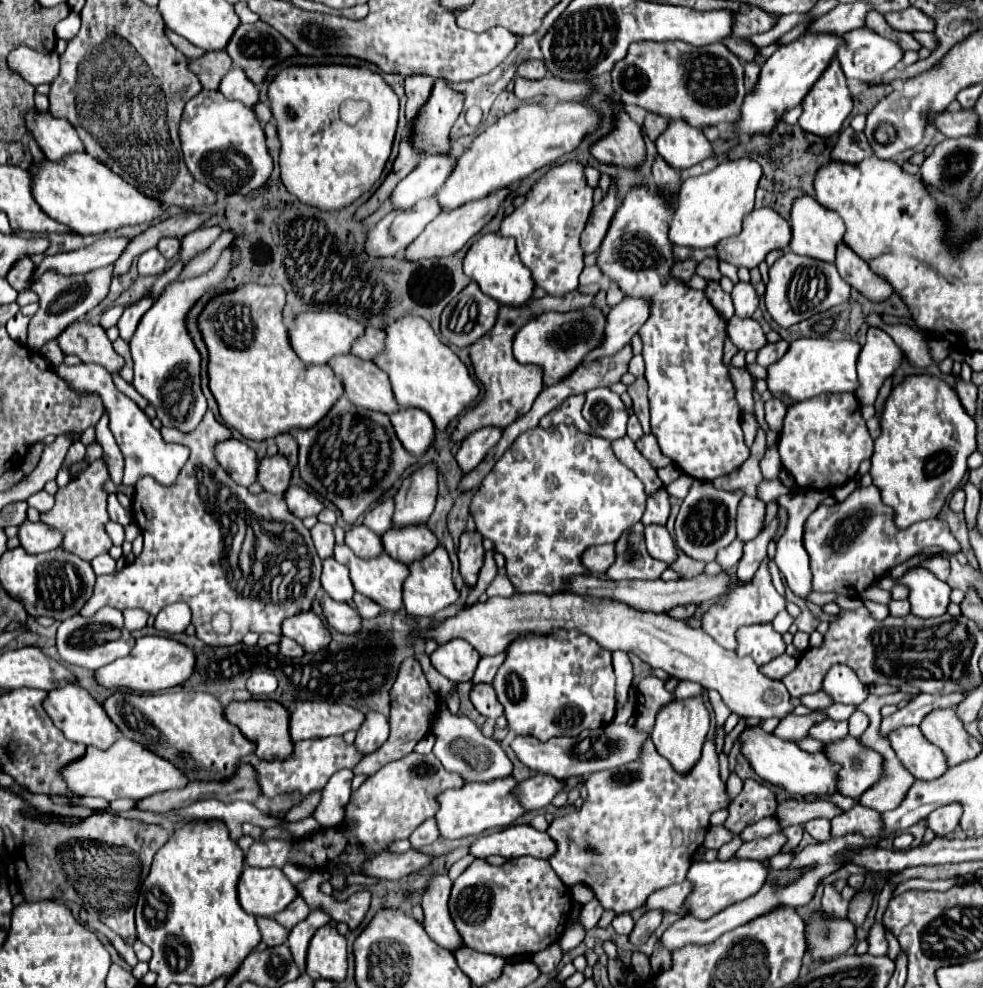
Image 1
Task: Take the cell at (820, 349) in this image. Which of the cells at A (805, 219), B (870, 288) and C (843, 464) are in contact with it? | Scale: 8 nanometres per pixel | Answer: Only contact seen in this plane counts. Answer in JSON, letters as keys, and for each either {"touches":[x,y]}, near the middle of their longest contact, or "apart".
{"A":"apart","B":"apart","C":{"touches":[826,393]}}

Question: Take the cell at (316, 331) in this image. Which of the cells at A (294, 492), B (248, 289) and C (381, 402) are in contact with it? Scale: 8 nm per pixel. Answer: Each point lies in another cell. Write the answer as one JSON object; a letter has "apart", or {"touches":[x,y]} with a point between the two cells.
{"A":"apart","B":{"touches":[297,354]},"C":{"touches":[338,355]}}

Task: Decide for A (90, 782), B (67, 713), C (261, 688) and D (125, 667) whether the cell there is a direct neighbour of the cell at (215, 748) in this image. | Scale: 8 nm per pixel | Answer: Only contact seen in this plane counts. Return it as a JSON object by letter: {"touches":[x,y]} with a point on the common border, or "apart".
{"A":{"touches":[158,755]},"B":{"touches":[111,719]},"C":"apart","D":{"touches":[146,693]}}

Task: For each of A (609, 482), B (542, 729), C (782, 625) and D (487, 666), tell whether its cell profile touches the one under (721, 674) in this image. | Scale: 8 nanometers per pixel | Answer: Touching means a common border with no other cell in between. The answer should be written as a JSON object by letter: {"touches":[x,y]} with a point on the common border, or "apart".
{"A":{"touches":[540,592]},"B":{"touches":[566,629]},"C":"apart","D":{"touches":[493,654]}}

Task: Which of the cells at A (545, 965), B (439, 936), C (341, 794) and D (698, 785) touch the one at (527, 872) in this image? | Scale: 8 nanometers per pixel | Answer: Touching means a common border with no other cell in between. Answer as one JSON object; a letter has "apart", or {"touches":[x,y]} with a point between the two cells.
{"A":{"touches":[543,949]},"B":{"touches":[451,916]},"C":"apart","D":{"touches":[557,875]}}

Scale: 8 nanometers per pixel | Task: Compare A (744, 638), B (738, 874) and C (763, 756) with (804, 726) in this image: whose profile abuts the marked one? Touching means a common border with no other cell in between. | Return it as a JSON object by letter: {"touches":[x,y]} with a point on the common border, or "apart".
{"A":"apart","B":"apart","C":{"touches":[782,738]}}

